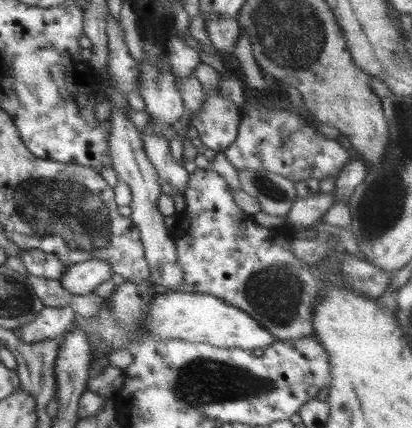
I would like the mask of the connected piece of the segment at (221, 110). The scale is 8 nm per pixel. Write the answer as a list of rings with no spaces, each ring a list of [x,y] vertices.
[[[220,93],[208,97],[197,114],[190,114],[190,127],[197,128],[205,148],[225,151],[236,140],[241,108]]]

